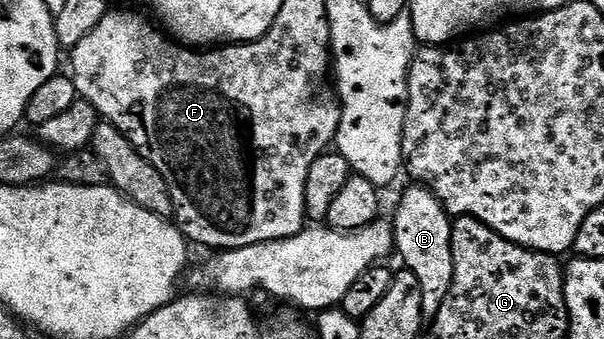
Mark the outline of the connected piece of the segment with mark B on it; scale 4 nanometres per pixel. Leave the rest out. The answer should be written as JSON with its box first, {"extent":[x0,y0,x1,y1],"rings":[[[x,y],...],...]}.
{"extent":[391,185,453,320],"rings":[[[410,185],[410,190],[397,202],[397,211],[391,215],[393,244],[396,253],[401,253],[404,269],[415,272],[419,289],[423,292],[423,319],[431,320],[439,312],[447,292],[453,283],[453,249],[451,216],[441,207],[441,202],[426,186]]]}

